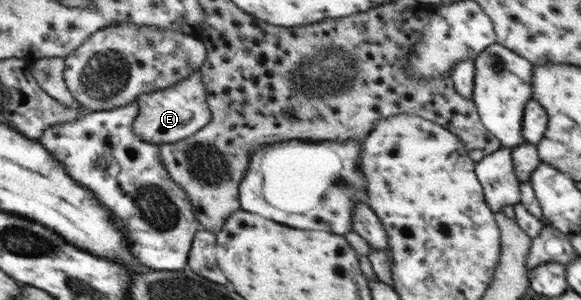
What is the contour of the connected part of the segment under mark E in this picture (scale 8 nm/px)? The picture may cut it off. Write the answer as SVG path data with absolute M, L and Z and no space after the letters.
M199 70L193 72L189 78L184 77L179 84L174 85L171 88L141 95L137 100L140 102L141 113L137 116L134 123L134 129L136 129L136 133L139 133L141 137L144 137L147 141L155 144L177 143L182 139L197 133L197 131L202 127L205 127L212 118L211 110L209 110L209 107L206 105L206 96Z

